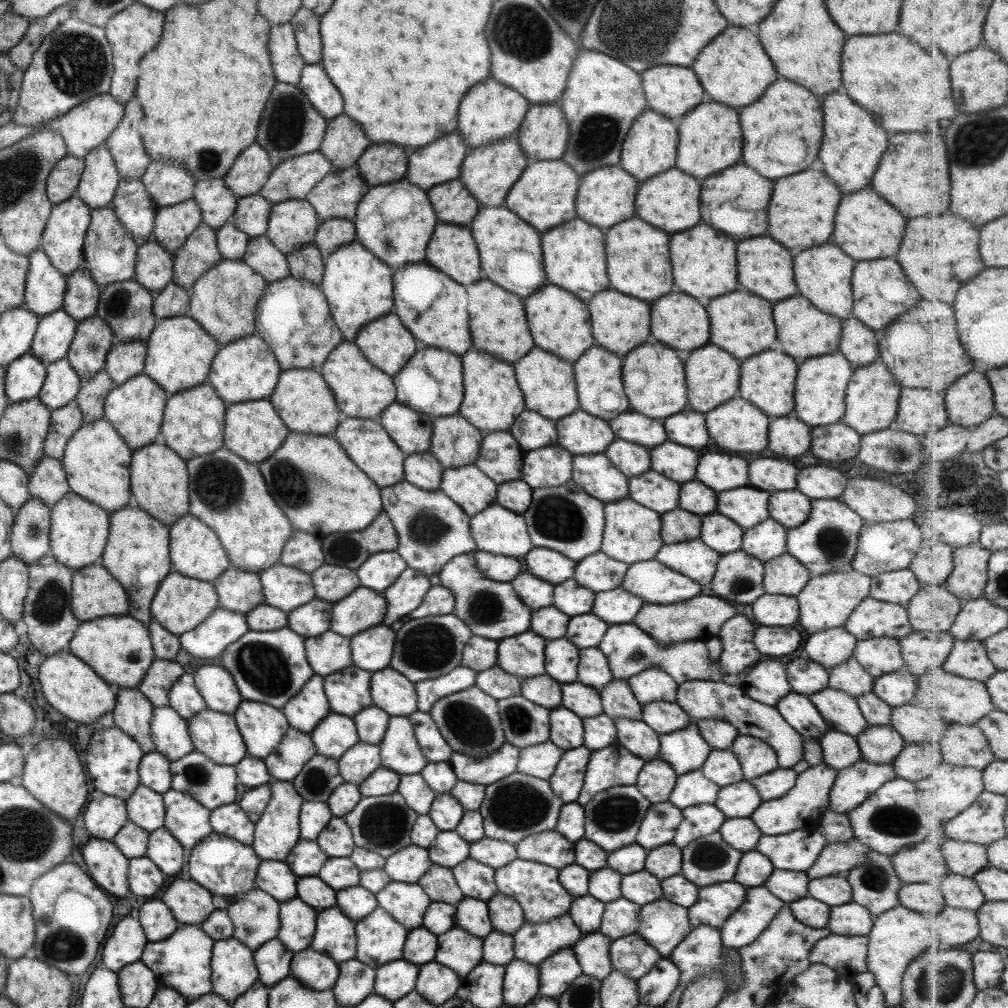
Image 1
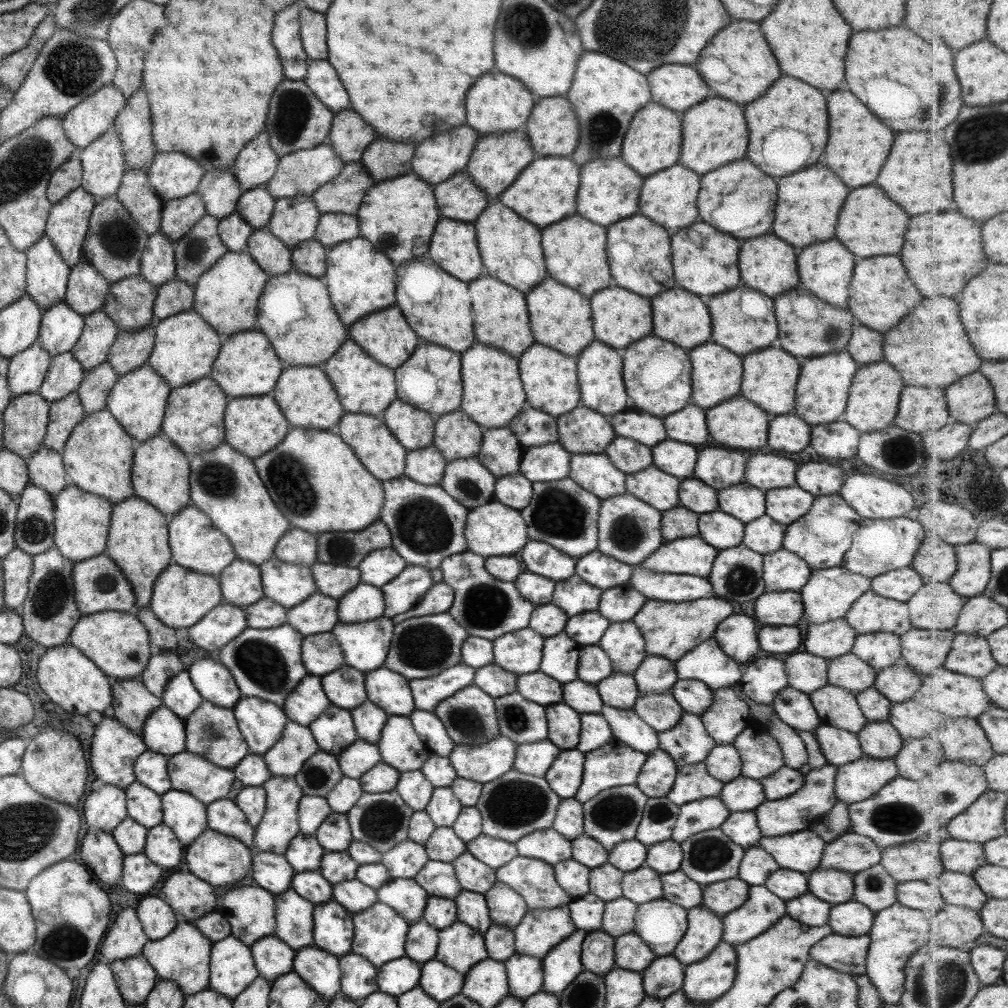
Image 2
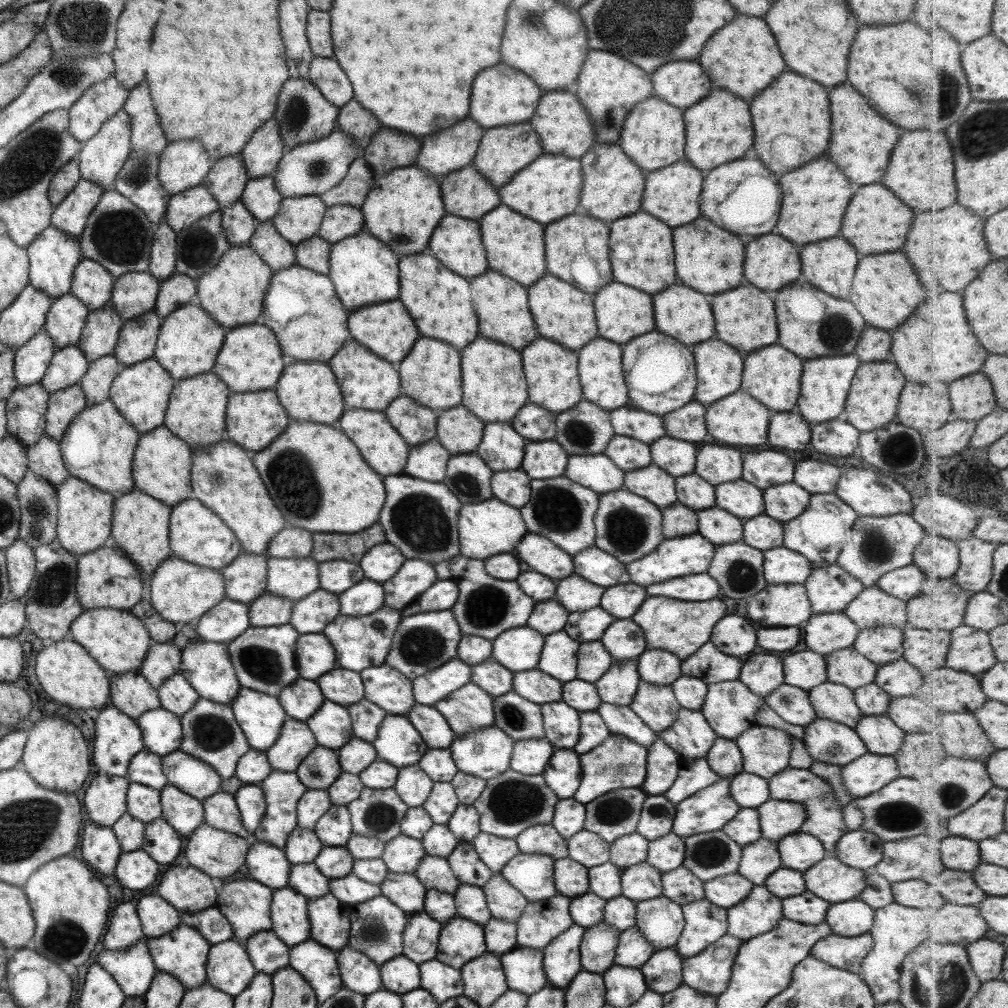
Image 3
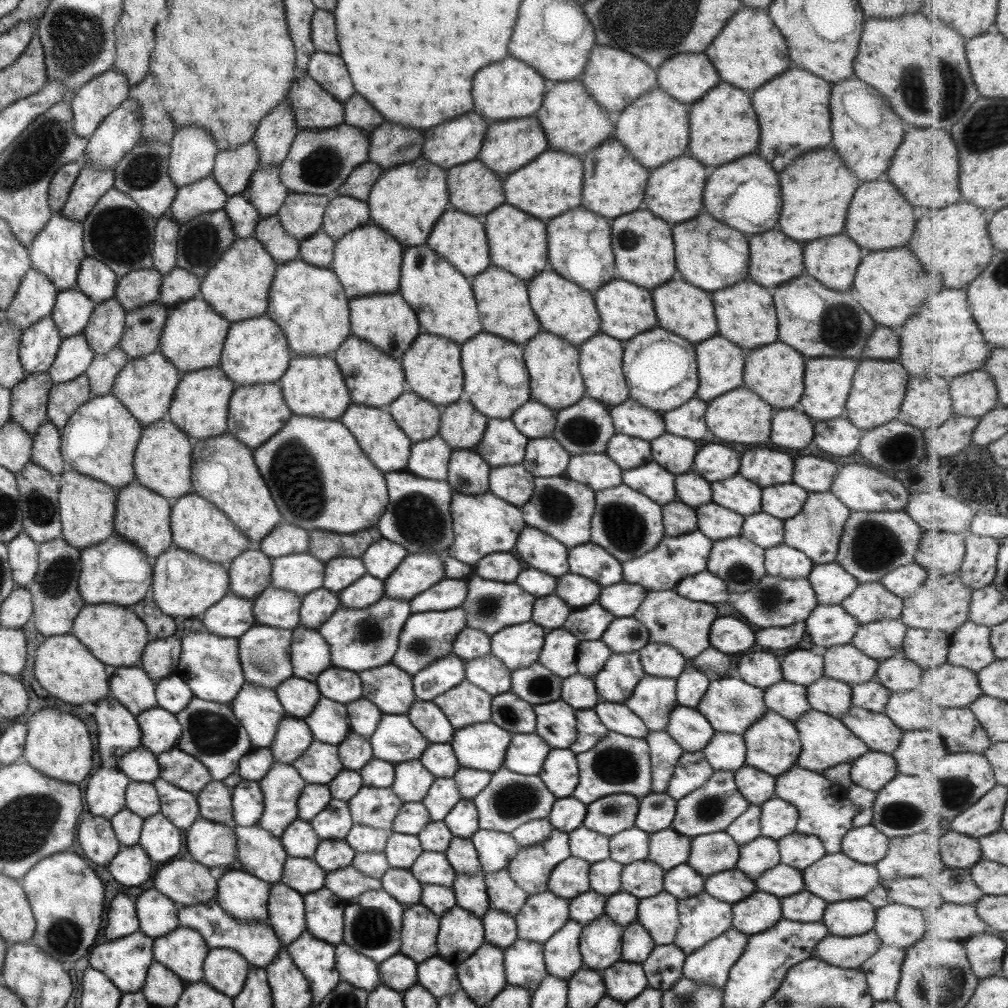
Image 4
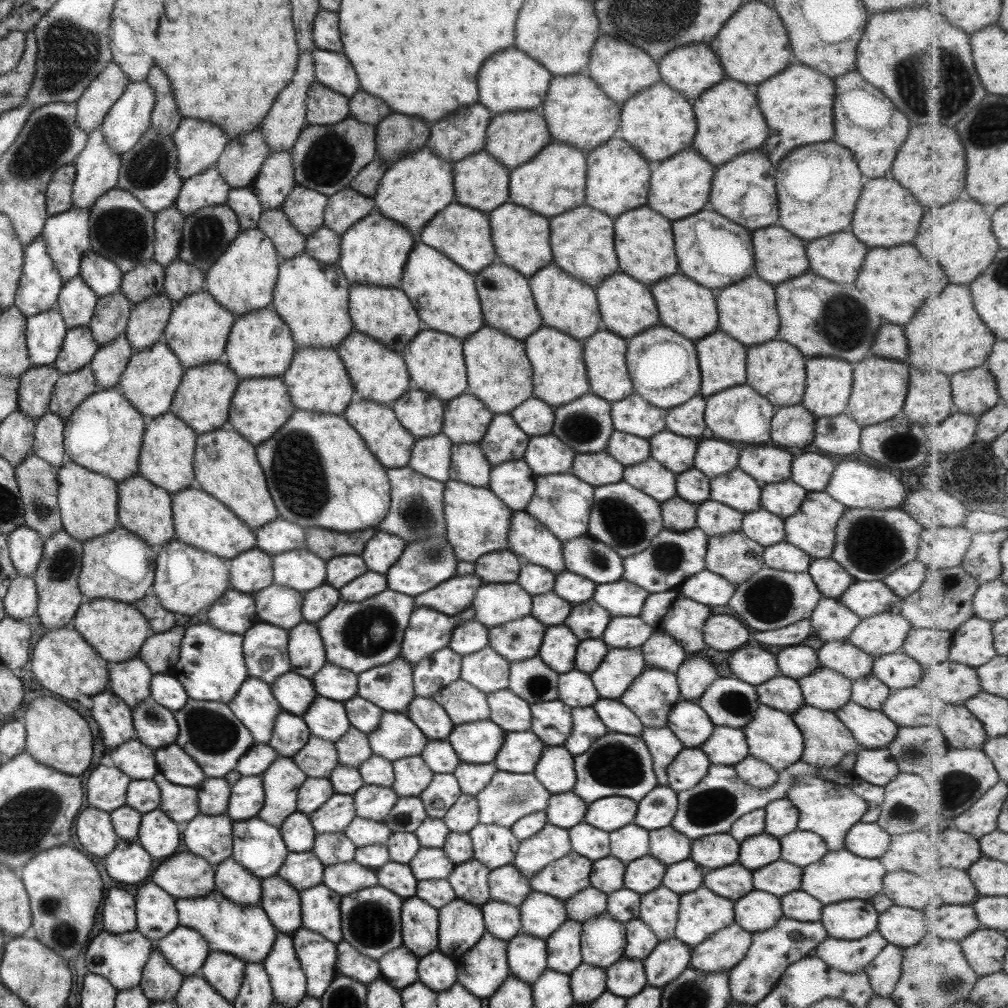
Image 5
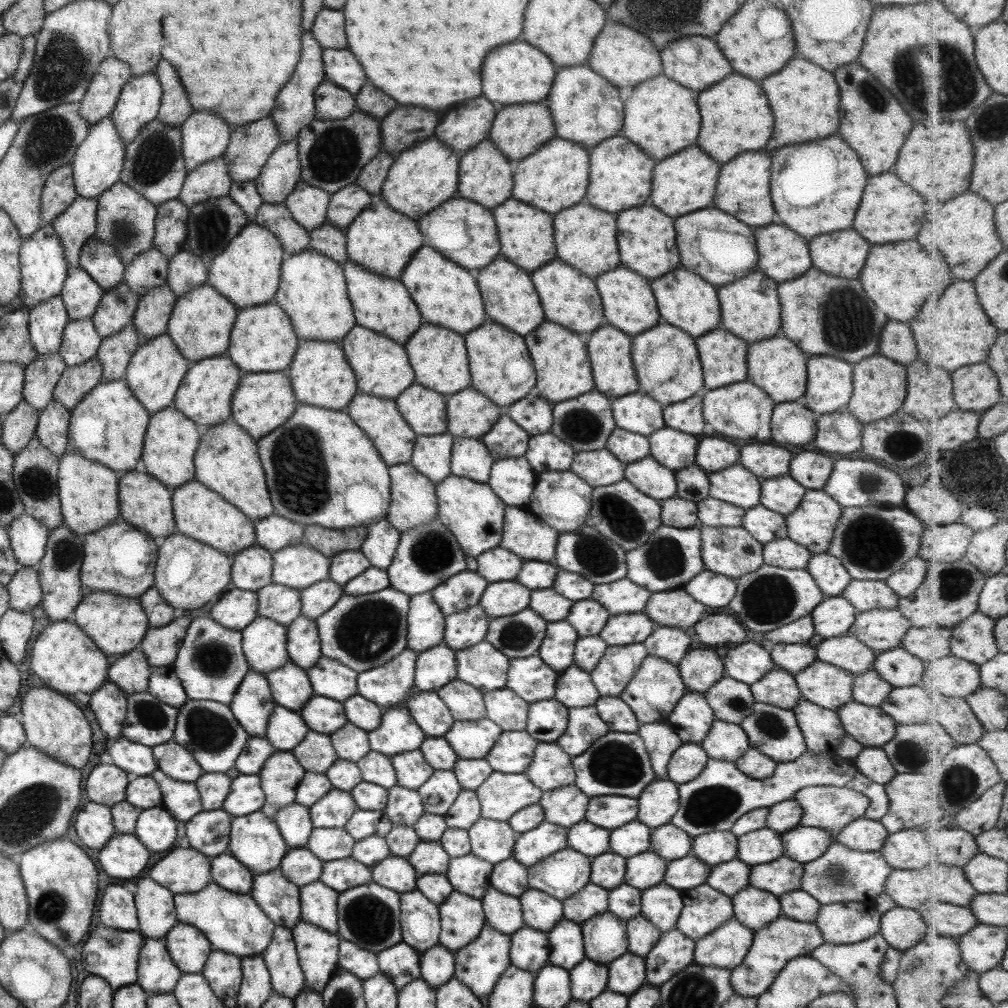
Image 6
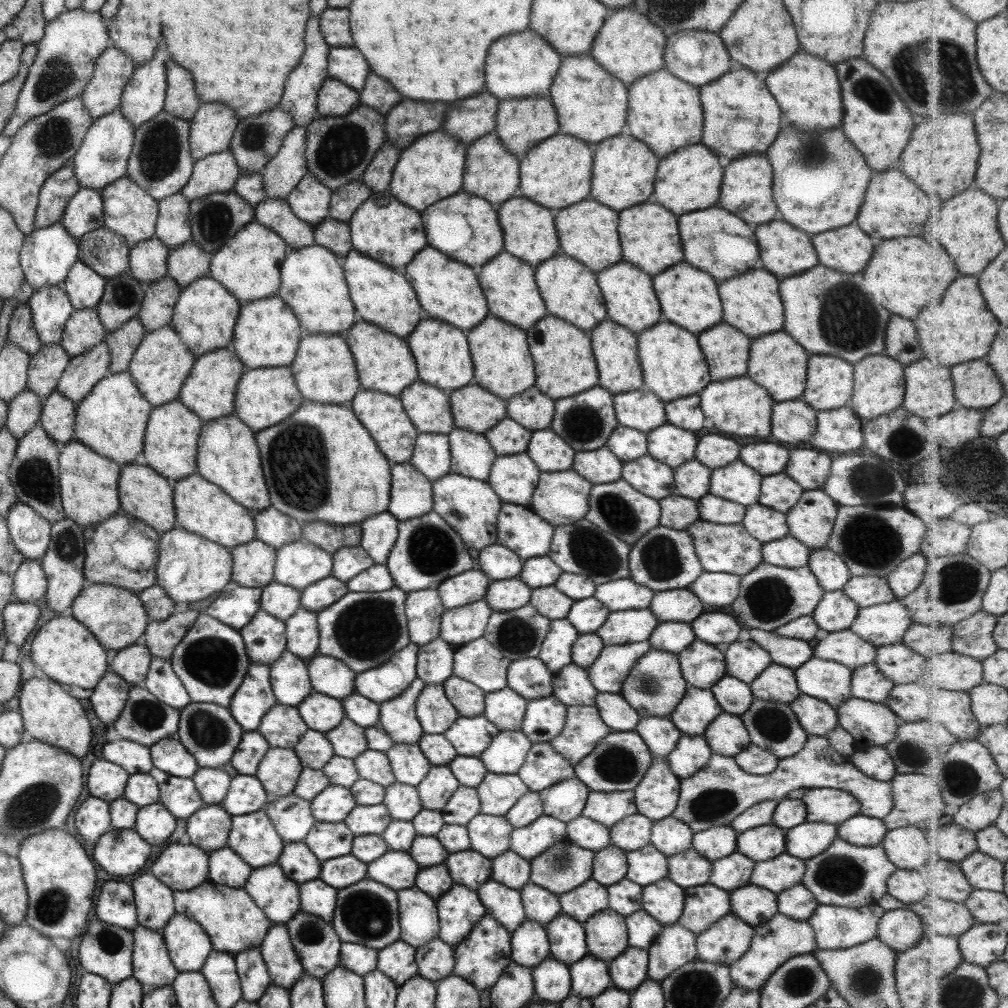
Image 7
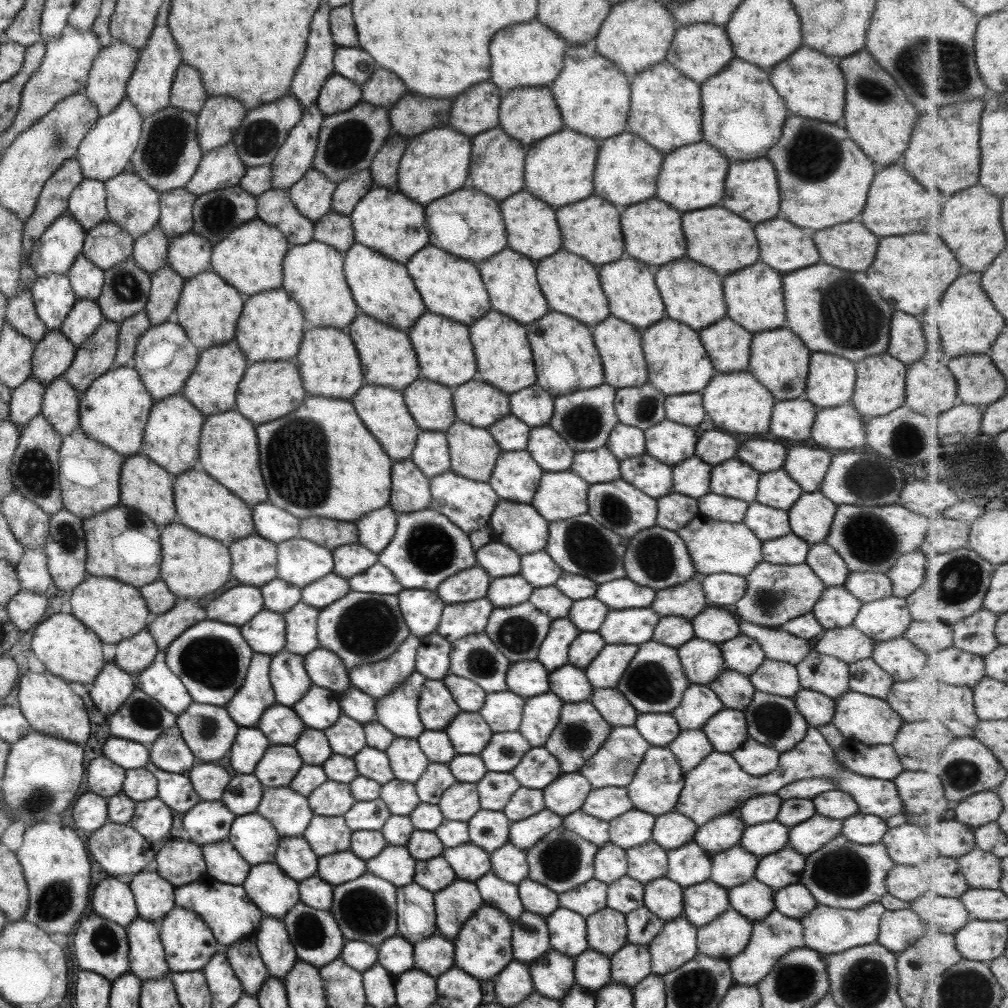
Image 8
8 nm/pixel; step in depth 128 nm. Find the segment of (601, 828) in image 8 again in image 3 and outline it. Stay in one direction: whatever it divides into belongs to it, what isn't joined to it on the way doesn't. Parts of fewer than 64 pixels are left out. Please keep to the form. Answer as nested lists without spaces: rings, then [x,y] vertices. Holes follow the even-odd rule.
[[[581,829],[566,840],[566,845],[567,857],[585,868],[599,866],[608,861],[610,845],[592,832]]]

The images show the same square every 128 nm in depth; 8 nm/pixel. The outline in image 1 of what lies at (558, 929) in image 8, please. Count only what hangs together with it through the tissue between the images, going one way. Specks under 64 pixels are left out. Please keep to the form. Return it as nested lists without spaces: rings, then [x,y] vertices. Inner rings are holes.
[[[572,946],[562,948],[537,965],[538,995],[557,1000],[582,973]]]

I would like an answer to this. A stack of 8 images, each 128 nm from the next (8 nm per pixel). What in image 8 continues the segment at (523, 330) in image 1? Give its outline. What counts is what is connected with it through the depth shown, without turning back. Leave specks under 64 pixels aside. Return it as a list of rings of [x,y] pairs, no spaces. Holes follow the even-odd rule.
[[[508,248],[474,264],[479,270],[483,286],[488,294],[490,308],[512,318],[515,322],[526,325],[541,318],[549,311],[547,301],[541,294],[536,280],[535,262],[511,252]]]

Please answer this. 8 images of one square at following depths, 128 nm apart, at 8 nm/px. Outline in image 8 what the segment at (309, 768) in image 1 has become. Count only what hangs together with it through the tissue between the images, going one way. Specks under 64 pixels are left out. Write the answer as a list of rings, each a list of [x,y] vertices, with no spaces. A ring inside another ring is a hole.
[[[305,728],[292,744],[303,765],[320,766],[332,755],[327,737],[321,730]]]

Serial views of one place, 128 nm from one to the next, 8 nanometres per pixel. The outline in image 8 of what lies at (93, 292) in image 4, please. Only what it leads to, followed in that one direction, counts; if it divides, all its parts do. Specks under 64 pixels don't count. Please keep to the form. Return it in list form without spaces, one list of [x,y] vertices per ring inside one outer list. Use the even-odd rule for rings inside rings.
[[[104,220],[86,231],[80,254],[105,271],[130,258],[133,241],[122,228]]]

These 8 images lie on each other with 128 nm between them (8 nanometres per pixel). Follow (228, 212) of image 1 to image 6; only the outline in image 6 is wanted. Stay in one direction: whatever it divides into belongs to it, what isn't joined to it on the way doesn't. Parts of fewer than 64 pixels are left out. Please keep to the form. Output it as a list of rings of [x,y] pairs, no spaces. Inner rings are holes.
[[[270,116],[232,127],[229,144],[221,156],[229,178],[237,183],[252,181],[279,144],[279,135]]]

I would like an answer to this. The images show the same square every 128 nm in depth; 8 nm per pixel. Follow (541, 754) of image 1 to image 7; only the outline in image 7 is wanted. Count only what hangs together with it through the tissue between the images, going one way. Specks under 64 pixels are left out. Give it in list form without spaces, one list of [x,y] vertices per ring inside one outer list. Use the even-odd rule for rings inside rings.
[[[498,731],[487,748],[477,757],[487,772],[515,775],[532,742],[519,731]]]

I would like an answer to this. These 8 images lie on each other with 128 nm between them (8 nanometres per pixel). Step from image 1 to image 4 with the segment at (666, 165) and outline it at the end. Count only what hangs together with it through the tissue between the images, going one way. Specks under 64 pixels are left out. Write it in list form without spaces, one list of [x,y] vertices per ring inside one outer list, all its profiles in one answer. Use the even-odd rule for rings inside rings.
[[[653,88],[627,105],[614,119],[615,138],[643,168],[654,169],[686,153],[687,105]]]

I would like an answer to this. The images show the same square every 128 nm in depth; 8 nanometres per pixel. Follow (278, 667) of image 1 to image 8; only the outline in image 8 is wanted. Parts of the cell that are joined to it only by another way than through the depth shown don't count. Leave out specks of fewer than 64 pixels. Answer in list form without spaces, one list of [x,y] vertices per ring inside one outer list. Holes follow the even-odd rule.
[[[260,610],[251,621],[240,627],[240,632],[254,653],[271,657],[284,648],[284,619],[276,612]]]

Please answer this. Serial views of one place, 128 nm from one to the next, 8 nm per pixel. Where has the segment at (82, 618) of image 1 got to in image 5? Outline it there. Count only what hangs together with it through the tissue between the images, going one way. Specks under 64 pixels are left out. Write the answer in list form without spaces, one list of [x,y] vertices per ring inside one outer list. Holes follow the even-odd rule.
[[[120,526],[107,535],[90,538],[82,543],[81,569],[77,579],[79,592],[86,600],[109,598],[133,604],[152,586],[156,556],[148,544]]]

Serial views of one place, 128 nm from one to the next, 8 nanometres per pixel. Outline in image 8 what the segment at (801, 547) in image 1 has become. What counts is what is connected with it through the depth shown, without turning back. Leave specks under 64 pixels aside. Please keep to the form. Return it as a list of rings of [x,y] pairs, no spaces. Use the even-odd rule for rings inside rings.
[[[818,491],[809,492],[802,493],[785,512],[788,515],[790,533],[811,545],[824,542],[836,512],[836,505]]]

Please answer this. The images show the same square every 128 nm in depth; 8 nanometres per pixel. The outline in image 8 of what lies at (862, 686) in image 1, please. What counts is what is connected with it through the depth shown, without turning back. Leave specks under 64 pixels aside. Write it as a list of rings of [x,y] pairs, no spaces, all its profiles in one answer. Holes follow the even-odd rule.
[[[852,625],[846,628],[825,630],[823,637],[815,643],[813,649],[819,654],[832,656],[851,664],[870,658],[875,643],[858,632]]]

